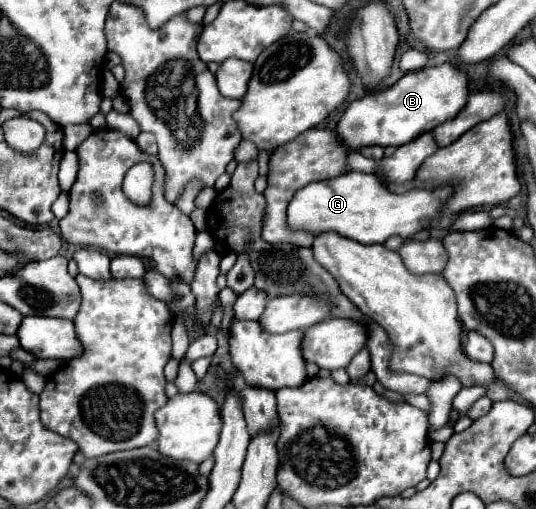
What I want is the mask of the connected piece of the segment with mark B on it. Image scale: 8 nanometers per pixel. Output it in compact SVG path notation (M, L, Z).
M447 62L435 68L409 72L397 84L351 102L337 122L335 134L351 150L361 150L365 146L401 146L419 134L433 130L445 120L455 118L465 102L467 76Z

